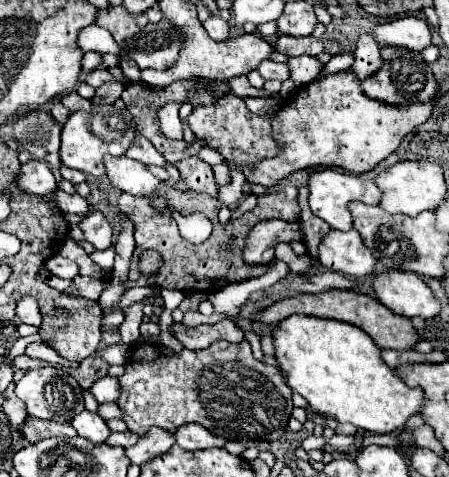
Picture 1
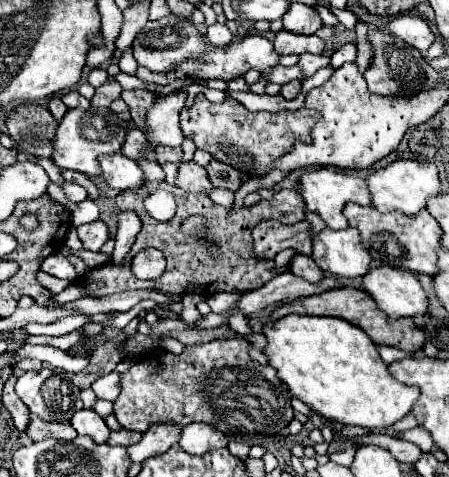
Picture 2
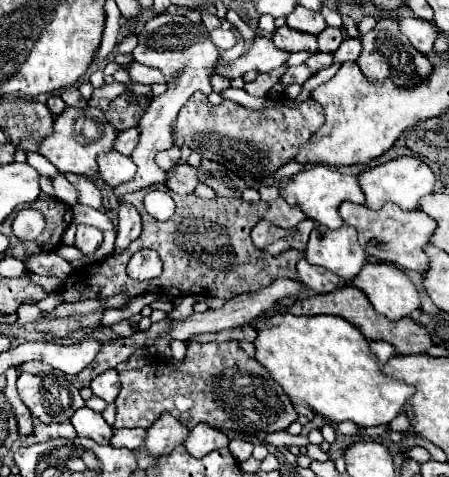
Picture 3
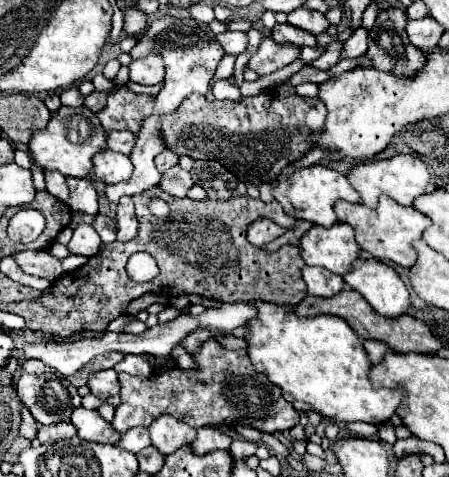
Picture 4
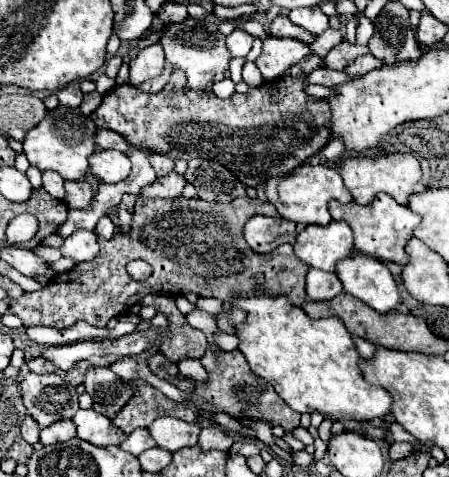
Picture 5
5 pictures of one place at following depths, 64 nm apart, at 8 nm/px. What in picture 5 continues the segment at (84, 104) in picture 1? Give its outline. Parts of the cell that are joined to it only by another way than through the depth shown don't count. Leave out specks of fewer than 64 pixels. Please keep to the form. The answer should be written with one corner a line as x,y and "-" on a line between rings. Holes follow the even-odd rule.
78,82
68,84
66,88
62,88
62,90
58,92
60,104
62,104
62,106
68,106
68,108
78,108
78,106
82,104
82,96
84,96
84,94
82,94

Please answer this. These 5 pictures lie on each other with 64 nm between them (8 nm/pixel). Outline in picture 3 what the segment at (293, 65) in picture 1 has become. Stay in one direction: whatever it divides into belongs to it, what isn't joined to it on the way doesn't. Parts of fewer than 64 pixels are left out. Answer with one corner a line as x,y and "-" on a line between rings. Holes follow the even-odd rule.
318,52
318,54
312,54
310,60
306,60
306,66
308,66
310,70
318,72
318,70
322,70
322,68
328,68
332,62
334,62
332,52

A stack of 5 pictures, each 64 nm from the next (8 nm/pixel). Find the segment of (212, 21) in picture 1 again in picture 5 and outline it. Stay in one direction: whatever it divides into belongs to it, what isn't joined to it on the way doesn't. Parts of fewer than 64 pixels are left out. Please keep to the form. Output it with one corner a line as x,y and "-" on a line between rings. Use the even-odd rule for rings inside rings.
236,30
226,38
226,44
228,44
228,50
232,52
232,56
242,56
242,58
250,52
252,42
254,42
254,38
246,30

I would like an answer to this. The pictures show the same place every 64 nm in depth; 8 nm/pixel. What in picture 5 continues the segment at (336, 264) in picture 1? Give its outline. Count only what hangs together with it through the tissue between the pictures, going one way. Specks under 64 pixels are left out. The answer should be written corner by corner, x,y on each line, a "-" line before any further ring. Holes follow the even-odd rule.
346,222
306,226
294,242
294,252
302,262
326,272
334,272
336,262
350,256
352,250
352,230

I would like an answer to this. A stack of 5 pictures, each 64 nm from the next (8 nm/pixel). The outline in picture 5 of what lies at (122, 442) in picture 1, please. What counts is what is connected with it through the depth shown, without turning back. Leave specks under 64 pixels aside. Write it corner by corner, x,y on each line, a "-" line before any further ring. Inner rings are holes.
138,428
136,432
128,434
128,438
124,440
124,444
122,444
120,448
126,450
126,452
130,452
132,456
140,456
144,450
154,448
154,446
156,446
156,442
154,442
154,438
150,436
148,428

